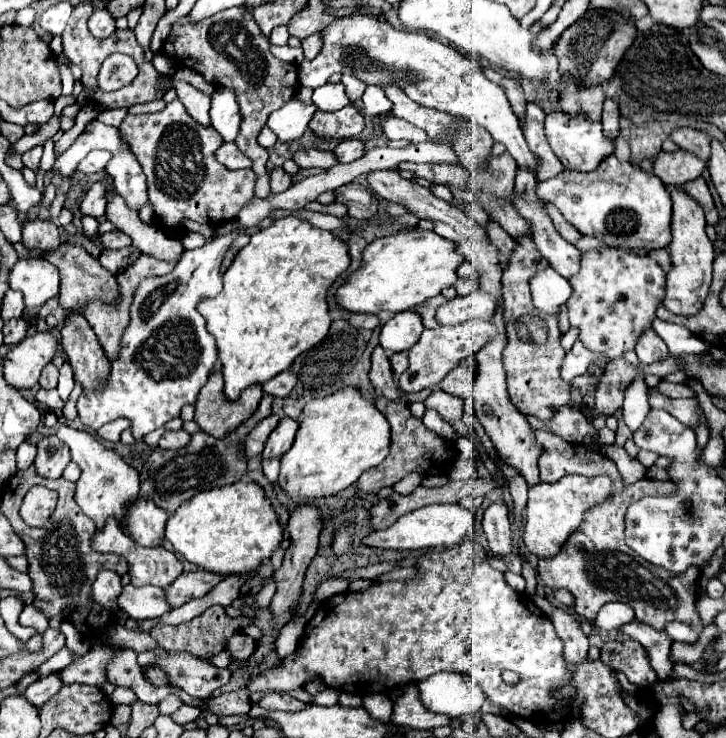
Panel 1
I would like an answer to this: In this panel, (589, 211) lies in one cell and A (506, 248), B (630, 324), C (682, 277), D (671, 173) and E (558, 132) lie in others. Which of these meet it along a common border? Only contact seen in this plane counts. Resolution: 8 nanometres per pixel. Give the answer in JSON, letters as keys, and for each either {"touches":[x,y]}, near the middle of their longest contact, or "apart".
{"A":"apart","B":{"touches":[618,246]},"C":{"touches":[671,217]},"D":{"touches":[661,180]},"E":{"touches":[591,170]}}

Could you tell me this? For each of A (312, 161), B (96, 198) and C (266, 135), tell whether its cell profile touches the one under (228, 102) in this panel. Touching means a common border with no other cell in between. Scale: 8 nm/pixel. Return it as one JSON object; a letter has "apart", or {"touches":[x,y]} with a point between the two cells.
{"A":"apart","B":"apart","C":"apart"}

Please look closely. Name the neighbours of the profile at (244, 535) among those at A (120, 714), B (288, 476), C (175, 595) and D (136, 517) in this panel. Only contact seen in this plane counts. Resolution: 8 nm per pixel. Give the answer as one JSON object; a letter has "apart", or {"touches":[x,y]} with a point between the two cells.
{"A":"apart","B":"apart","C":{"touches":[212,572]},"D":{"touches":[164,525]}}

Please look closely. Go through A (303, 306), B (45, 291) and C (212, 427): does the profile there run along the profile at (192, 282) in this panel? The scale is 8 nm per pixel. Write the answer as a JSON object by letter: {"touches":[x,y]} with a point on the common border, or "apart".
{"A":{"touches":[205,318]},"B":"apart","C":{"touches":[201,388]}}

